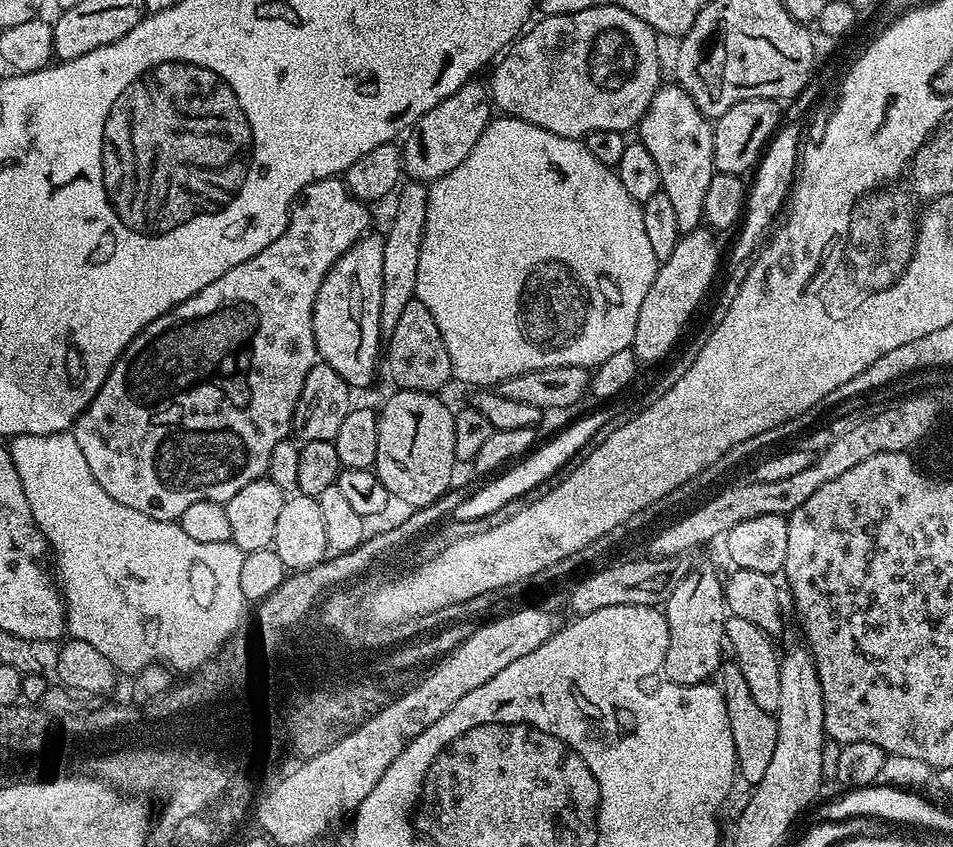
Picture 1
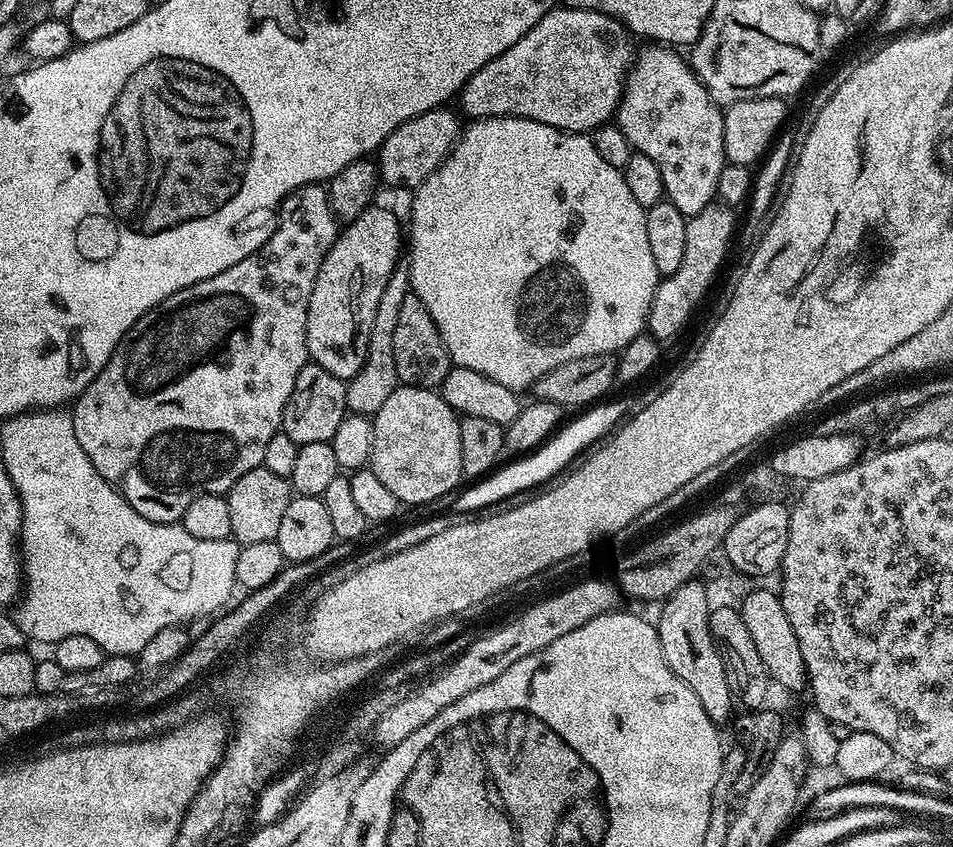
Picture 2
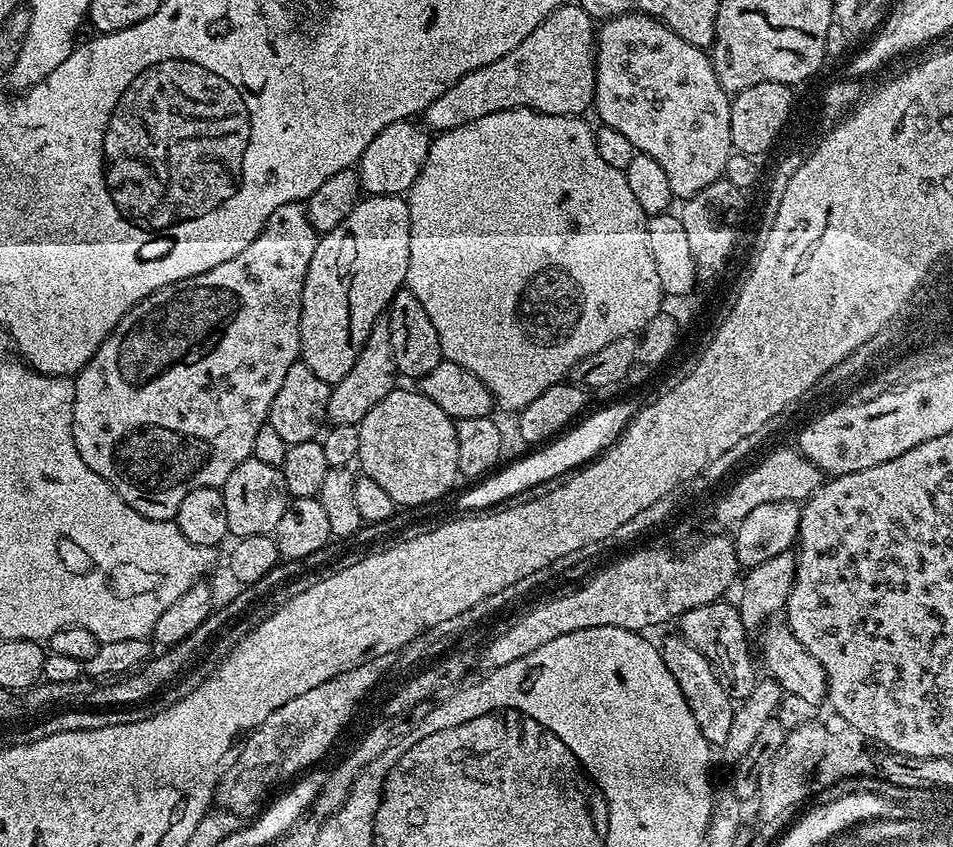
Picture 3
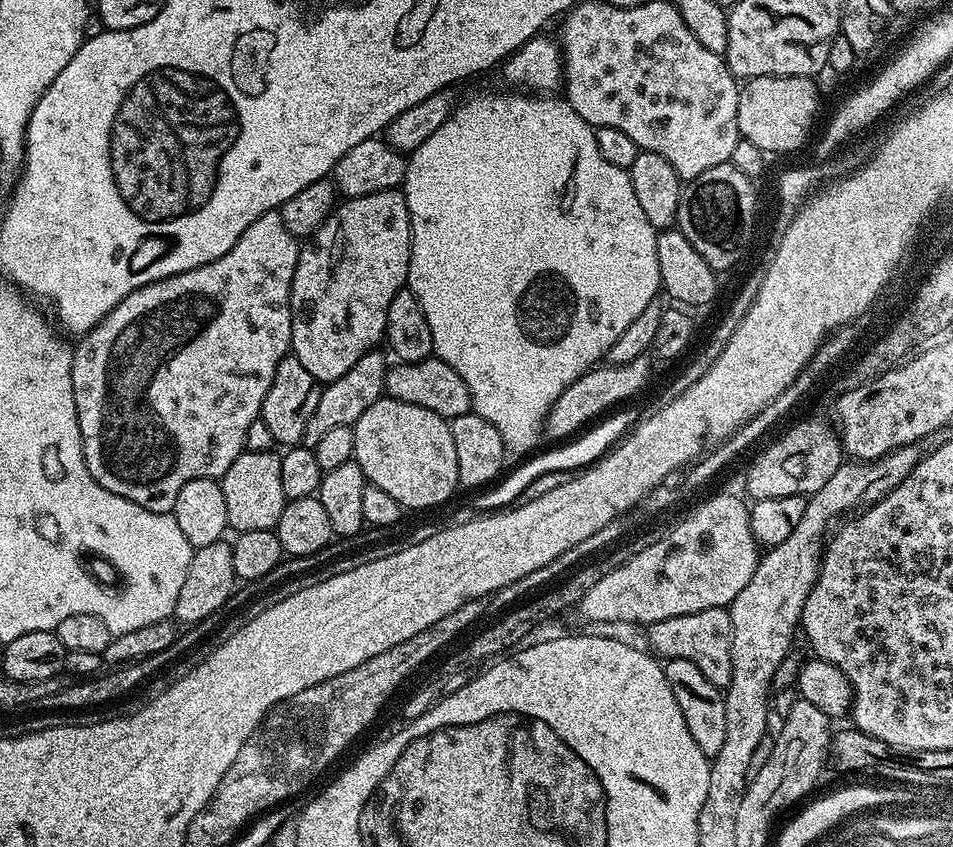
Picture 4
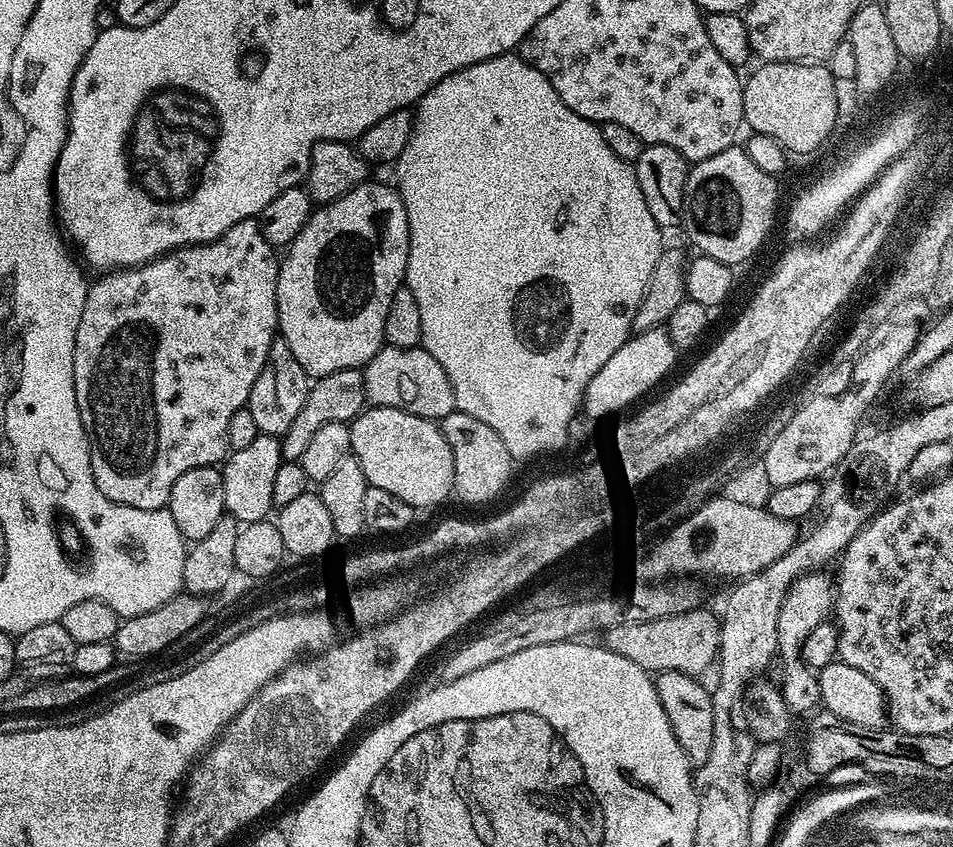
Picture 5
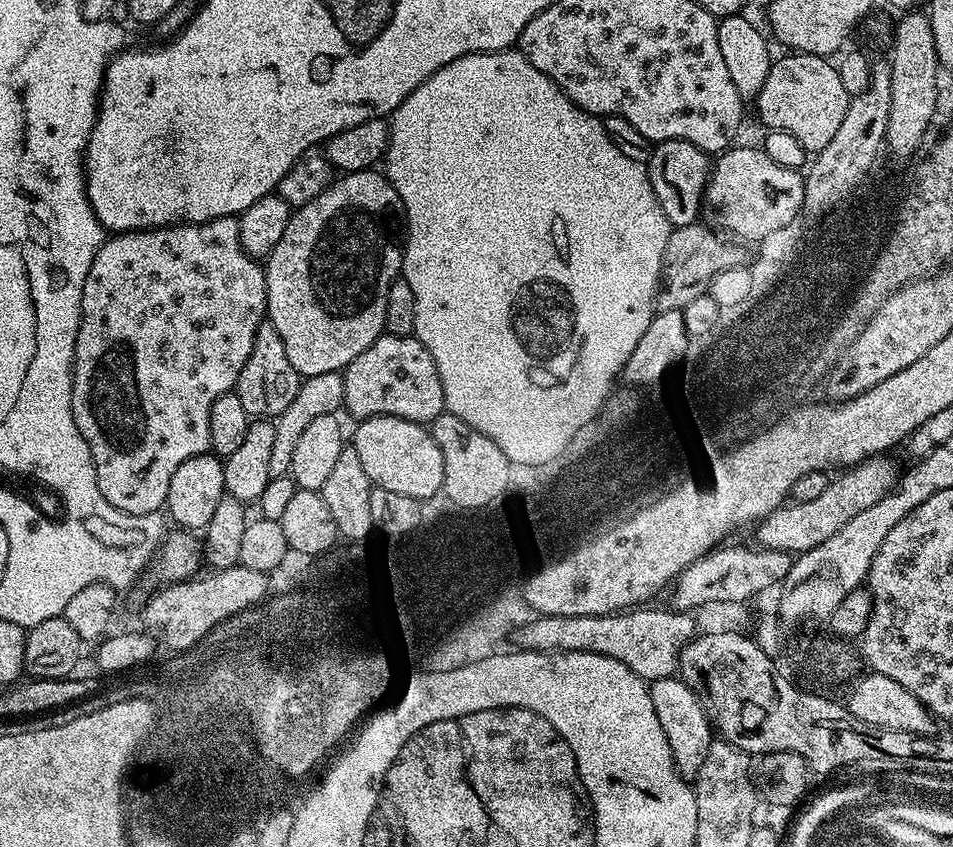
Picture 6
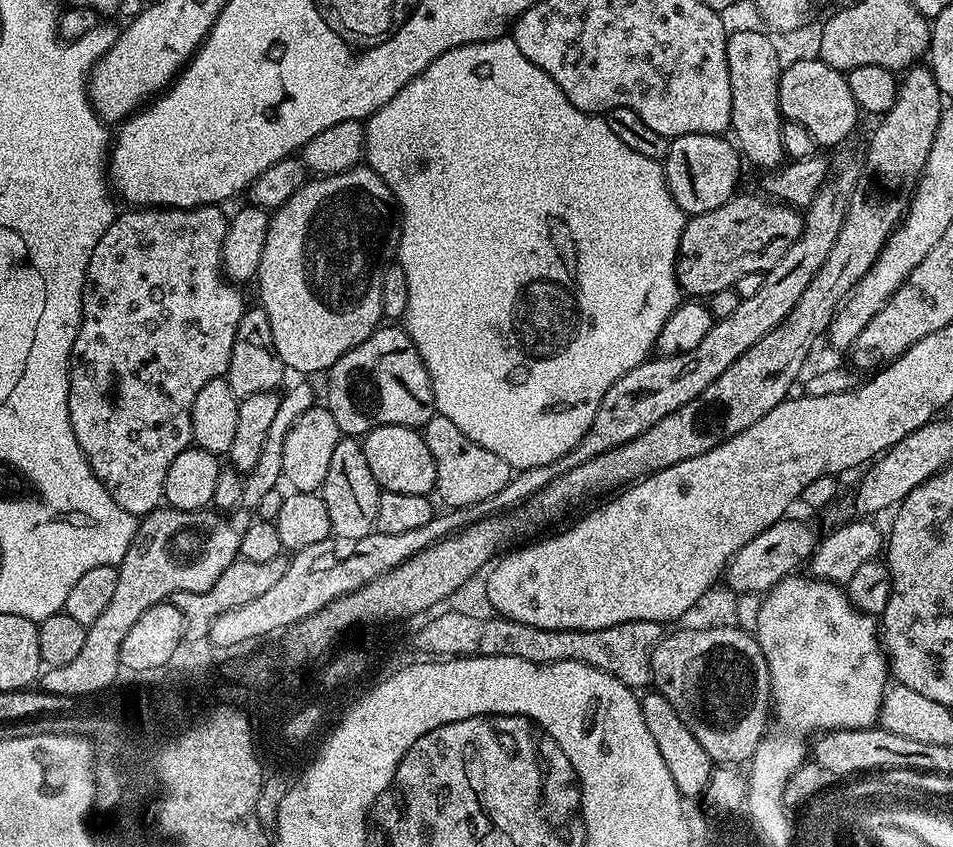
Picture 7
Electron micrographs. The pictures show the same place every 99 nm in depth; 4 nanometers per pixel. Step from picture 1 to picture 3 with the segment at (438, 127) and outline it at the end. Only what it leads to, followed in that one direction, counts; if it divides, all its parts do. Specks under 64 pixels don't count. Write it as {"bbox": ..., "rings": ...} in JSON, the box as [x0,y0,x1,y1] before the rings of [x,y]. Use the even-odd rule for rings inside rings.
{"bbox":[358,119,429,196],"rings":[[[411,119],[390,122],[390,126],[382,129],[374,138],[374,142],[370,142],[366,150],[362,150],[358,165],[361,189],[370,196],[407,194],[426,162],[429,143],[429,133],[419,123]]]}

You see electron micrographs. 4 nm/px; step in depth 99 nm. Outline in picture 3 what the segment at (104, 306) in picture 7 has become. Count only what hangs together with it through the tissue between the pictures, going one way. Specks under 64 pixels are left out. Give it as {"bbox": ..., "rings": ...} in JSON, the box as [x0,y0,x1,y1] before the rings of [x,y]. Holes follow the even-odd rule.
{"bbox":[72,203,318,521],"rings":[[[303,203],[278,206],[278,210],[270,214],[258,238],[254,238],[254,242],[250,242],[246,250],[234,254],[230,262],[222,262],[222,266],[214,266],[214,270],[206,270],[194,278],[186,278],[165,288],[159,288],[154,294],[135,304],[124,315],[122,322],[114,326],[106,342],[102,342],[102,346],[94,354],[94,358],[90,358],[88,365],[76,373],[72,419],[74,446],[78,446],[82,462],[86,462],[86,466],[90,466],[94,474],[102,477],[131,508],[138,510],[138,514],[151,520],[175,521],[178,506],[182,506],[182,498],[186,498],[190,490],[223,489],[226,478],[230,478],[230,473],[234,471],[234,466],[251,457],[254,438],[257,437],[258,430],[262,430],[262,426],[268,423],[268,411],[274,402],[274,394],[278,394],[278,390],[281,389],[290,366],[294,366],[300,360],[302,286],[306,270],[310,266],[310,258],[314,258],[317,239],[318,233],[314,226],[310,226]]]}

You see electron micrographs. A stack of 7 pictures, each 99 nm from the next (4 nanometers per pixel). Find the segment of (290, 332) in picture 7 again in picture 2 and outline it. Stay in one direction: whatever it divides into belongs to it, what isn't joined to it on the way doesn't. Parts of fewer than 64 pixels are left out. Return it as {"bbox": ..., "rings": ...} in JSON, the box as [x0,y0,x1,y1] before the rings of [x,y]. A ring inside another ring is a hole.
{"bbox":[306,207,400,382],"rings":[[[370,207],[356,220],[347,221],[343,225],[318,270],[318,278],[310,294],[310,306],[306,314],[306,342],[311,363],[322,366],[322,370],[330,370],[330,374],[345,382],[352,380],[354,374],[362,370],[362,362],[366,362],[370,330],[374,326],[374,314],[378,310],[378,302],[382,302],[382,290],[386,290],[390,274],[394,274],[400,263],[400,220],[390,209]]]}

